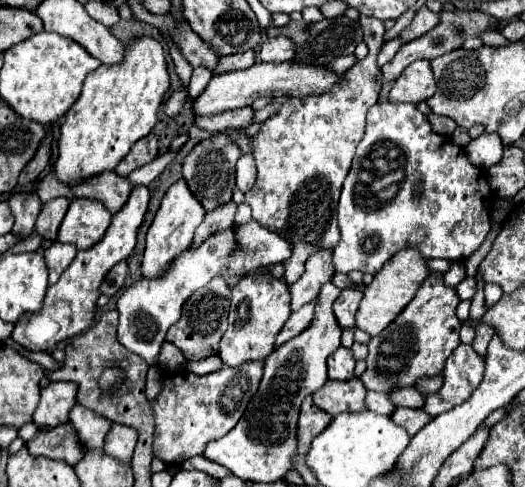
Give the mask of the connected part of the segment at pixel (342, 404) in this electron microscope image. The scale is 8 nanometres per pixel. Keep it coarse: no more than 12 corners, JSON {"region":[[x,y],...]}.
{"region":[[358,378],[328,380],[314,404],[330,416],[366,410]]}

